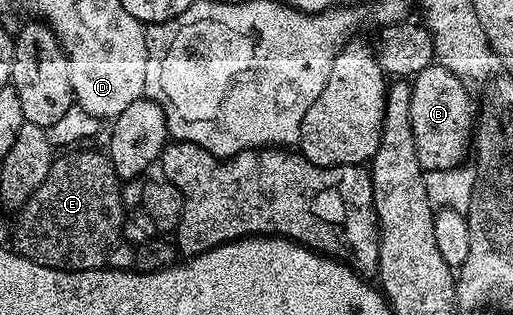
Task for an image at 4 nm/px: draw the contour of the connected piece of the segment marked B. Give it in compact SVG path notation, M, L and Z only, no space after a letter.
M431 65L419 75L413 76L412 89L412 137L416 141L416 153L423 172L452 169L463 162L466 150L471 150L472 140L476 135L476 99L469 95L467 84L456 77L446 67Z

